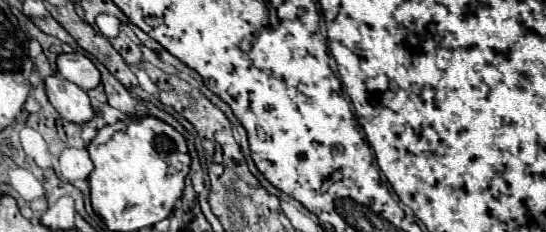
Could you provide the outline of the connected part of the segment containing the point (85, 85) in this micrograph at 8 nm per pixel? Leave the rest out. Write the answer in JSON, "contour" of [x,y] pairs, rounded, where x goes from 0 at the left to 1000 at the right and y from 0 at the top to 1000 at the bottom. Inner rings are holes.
{"contour":[[[115,228],[115,237],[108,237],[104,289],[108,289],[108,315],[119,341],[134,349],[137,366],[145,366],[156,392],[174,384],[185,358],[181,297],[170,280],[167,254],[159,254],[148,228]]]}

